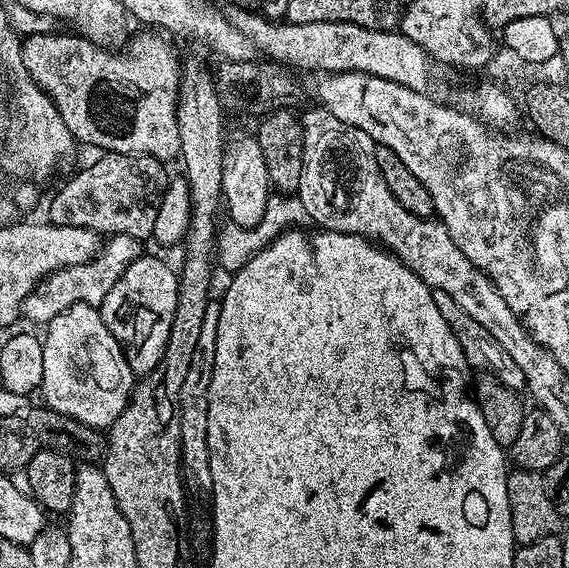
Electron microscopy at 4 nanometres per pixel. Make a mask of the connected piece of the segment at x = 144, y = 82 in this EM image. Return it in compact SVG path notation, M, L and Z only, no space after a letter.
M142 30L124 50L114 51L99 48L77 34L58 35L25 37L22 58L35 82L53 98L75 141L95 144L103 153L151 156L163 162L175 159L182 150L178 129L180 67L169 42L161 40L166 38Z

